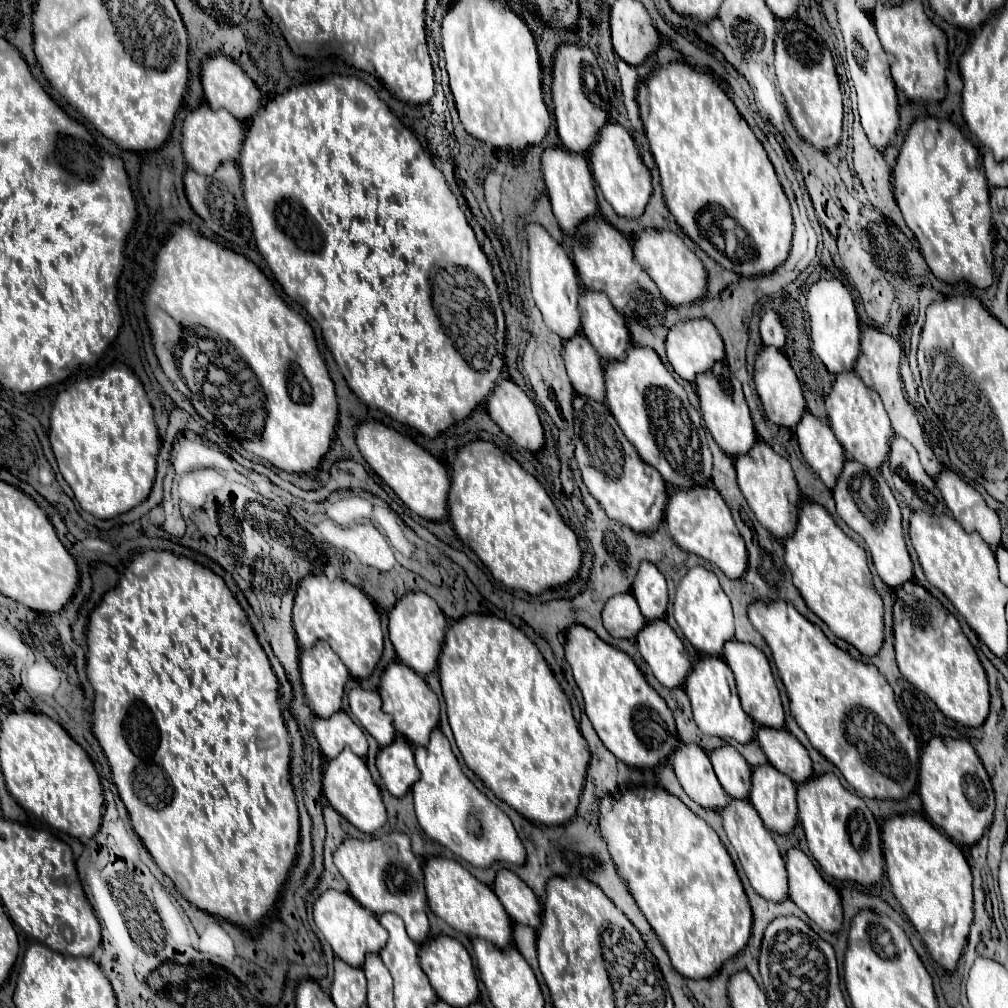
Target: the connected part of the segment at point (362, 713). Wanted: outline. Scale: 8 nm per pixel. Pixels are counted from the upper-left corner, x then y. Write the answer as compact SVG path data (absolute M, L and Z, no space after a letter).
M354 688L350 690L348 700L350 700L350 710L358 718L360 726L366 728L378 740L380 746L388 746L394 740L396 732L390 716L382 712L382 700L378 692Z

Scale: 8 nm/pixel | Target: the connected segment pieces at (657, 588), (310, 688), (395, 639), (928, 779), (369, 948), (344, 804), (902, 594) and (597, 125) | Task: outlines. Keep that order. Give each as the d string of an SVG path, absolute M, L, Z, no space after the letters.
M650 562L640 564L632 594L648 622L664 618L668 608L668 588L664 576L654 564Z
M318 642L314 648L300 652L300 674L302 674L306 702L316 712L316 716L328 718L342 708L344 686L350 674L348 674L348 668L342 664L340 656L326 642Z
M410 592L402 596L396 602L396 606L390 610L388 634L394 644L394 650L400 662L418 674L426 676L436 668L440 648L444 642L444 630L446 630L446 616L438 608L438 604L424 592Z
M932 738L920 756L920 798L932 824L950 840L974 846L994 816L990 778L972 744L956 738Z
M326 890L316 902L314 902L314 922L332 946L334 954L344 960L350 966L362 966L366 954L378 954L386 946L386 930L378 922L374 914L370 914L366 908L362 908L350 894L338 892L338 890Z
M350 750L342 752L338 758L330 760L330 764L324 770L324 780L322 780L322 790L330 806L340 812L348 822L352 822L358 830L364 834L374 834L380 830L386 822L386 806L380 796L380 788L370 776L370 770L364 762L364 758L358 758Z
M914 580L906 582L904 586L896 588L896 602L894 602L894 648L896 648L896 660L902 676L912 682L918 690L922 690L938 708L940 712L964 726L978 728L984 724L988 712L990 712L990 692L988 692L988 680L986 672L968 642L968 638L962 634L962 628L958 620L920 584Z
M562 44L556 52L554 72L552 72L552 102L554 102L556 130L562 140L562 146L574 154L588 154L596 142L600 128L608 122L608 112L592 104L584 94L584 86L582 86L584 60L592 60L592 52L588 48Z

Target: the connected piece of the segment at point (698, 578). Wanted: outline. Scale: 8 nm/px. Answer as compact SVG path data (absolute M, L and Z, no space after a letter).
M690 568L686 576L678 582L676 598L674 598L674 618L682 628L688 642L702 654L722 656L722 648L728 640L734 640L734 622L732 622L732 606L724 590L720 588L718 578L702 568Z

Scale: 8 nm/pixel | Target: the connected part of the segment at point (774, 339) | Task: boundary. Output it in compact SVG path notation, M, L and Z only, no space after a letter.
M764 312L760 316L760 336L764 346L774 346L778 350L784 350L786 346L786 332L782 324L776 320L776 316L770 312Z

